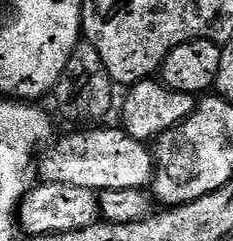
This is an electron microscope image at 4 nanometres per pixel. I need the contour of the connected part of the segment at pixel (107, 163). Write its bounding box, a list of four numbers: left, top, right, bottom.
[37,126,157,192]

